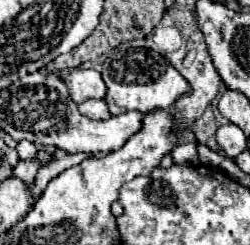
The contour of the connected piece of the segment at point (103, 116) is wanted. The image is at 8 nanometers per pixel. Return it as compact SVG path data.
M89 100L89 102L81 102L79 104L79 112L91 120L107 120L111 116L111 112L107 110L105 100Z

